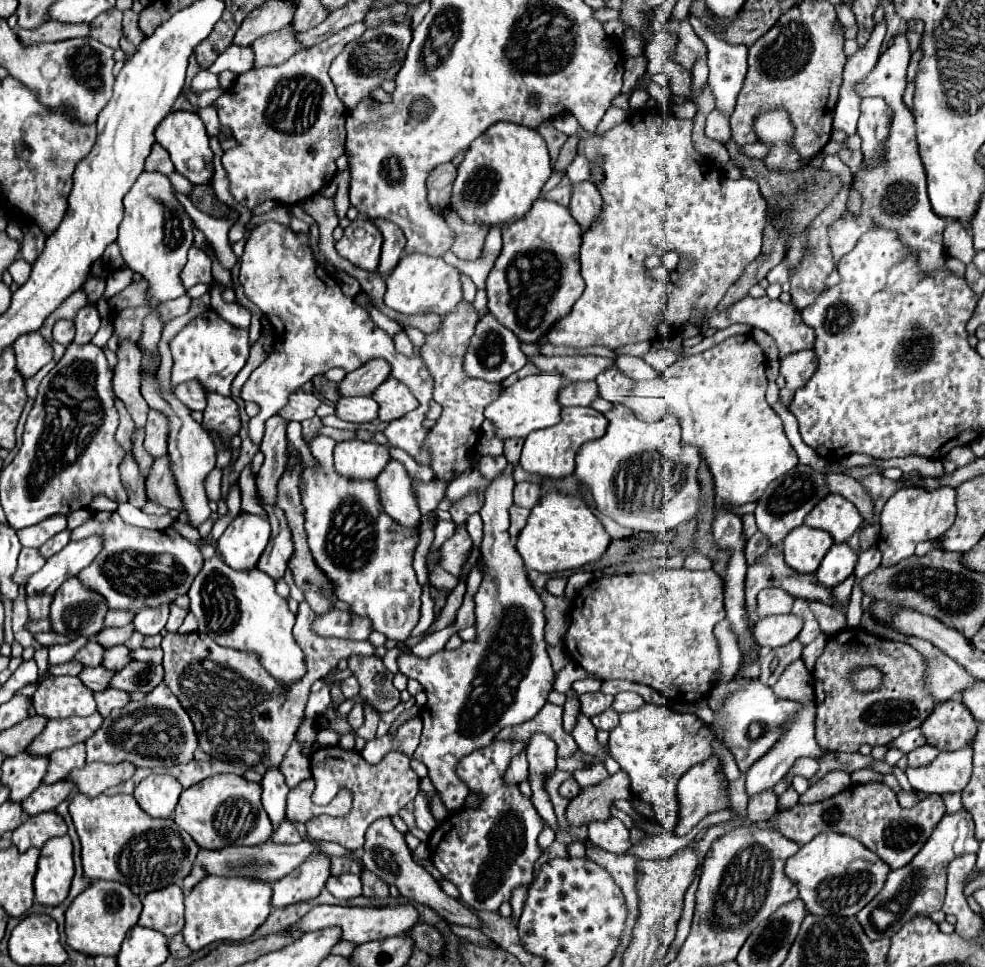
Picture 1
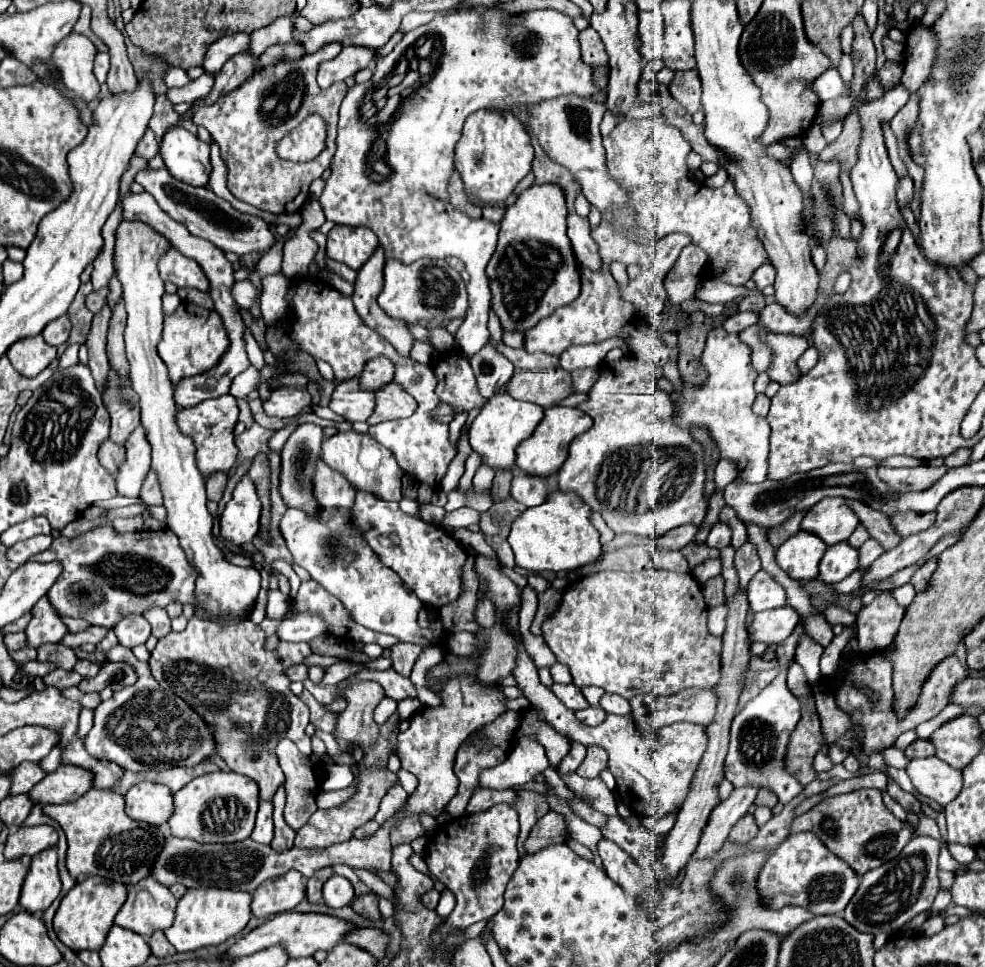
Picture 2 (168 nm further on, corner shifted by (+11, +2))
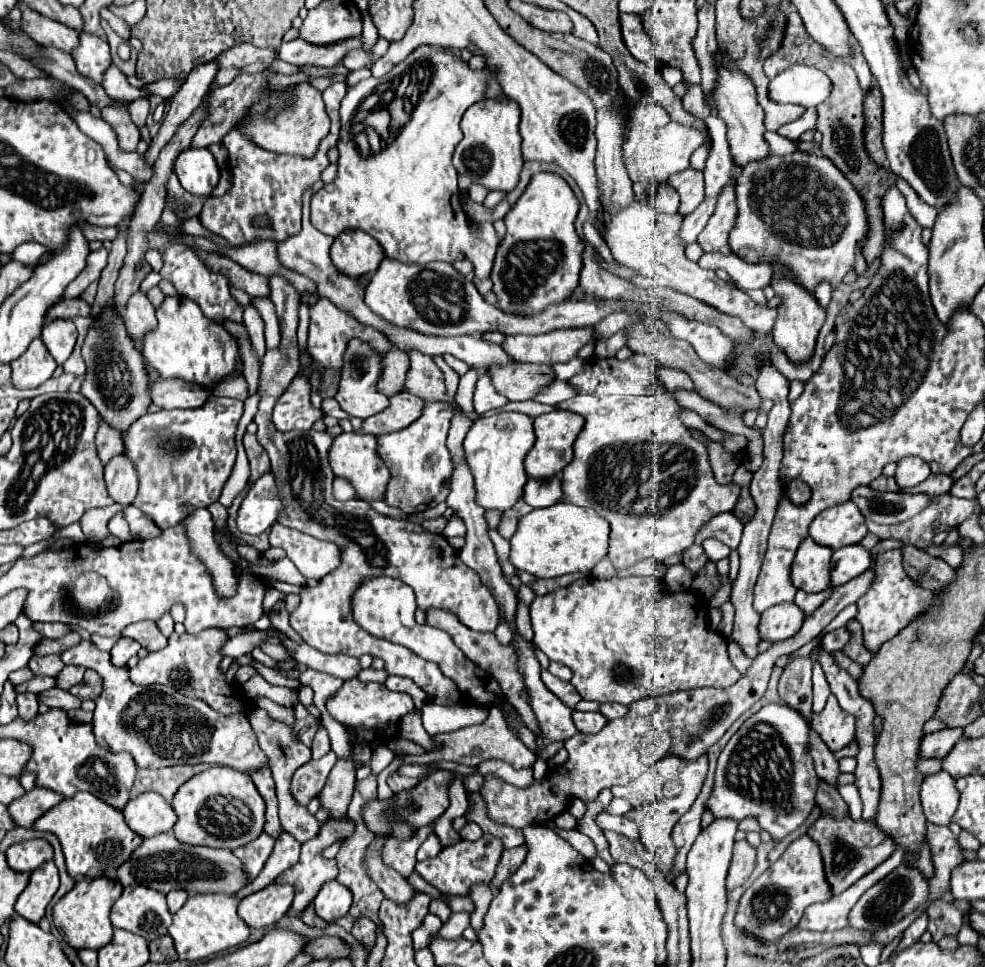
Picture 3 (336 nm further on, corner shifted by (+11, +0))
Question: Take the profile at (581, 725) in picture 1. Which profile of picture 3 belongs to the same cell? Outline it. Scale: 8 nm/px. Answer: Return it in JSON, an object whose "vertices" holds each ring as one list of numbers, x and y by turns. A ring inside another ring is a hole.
{"vertices":[[872,567,864,571,864,575,858,575,856,579,848,581,846,585,834,587,834,593,830,599,818,607,802,625,802,629,784,641,774,643,768,651,760,653,756,659,752,659,750,669,732,685,726,689,692,689,692,691,676,691,660,697,646,697,640,701,634,701,630,705,630,711,626,717,608,721,605,727,595,735,580,733,564,742,564,748,568,751,568,761,560,767,562,777,552,777,552,769,548,771,544,783,534,783,530,789,518,789,510,783,504,783,496,777,486,777,482,795,488,803,488,813,492,819,514,825,518,829,524,829,526,825,540,825,544,821,554,819,558,813,562,813,568,807,570,797,578,797,582,801,594,799,604,787,612,785,626,785,632,779,636,779,640,773,644,773,648,767,652,767,656,761,666,757,668,753,680,755,684,759,696,759,704,755,724,733,726,729,758,701,770,679,770,671,774,667,774,661,780,655,790,655,792,651,800,649,804,643,812,641,844,607,856,603,864,591,872,585]]}

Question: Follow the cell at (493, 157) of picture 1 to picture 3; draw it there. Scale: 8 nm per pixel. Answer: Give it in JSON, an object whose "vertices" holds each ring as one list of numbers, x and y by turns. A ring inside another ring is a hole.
{"vertices":[[508,97,484,99,466,109,462,117,462,133,464,139,458,143,454,151,454,167,460,175,468,175,472,183,486,187,488,191,512,191,520,179,520,171,524,167,522,159,522,137,518,133,520,111,514,101]]}

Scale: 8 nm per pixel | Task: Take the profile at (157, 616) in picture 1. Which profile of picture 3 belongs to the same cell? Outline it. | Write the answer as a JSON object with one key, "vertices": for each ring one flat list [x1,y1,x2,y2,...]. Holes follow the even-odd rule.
{"vertices":[[120,637,118,643,112,647,110,655,112,655,112,663,114,665,126,665,130,657,134,657,140,651,140,643,136,643,134,639,126,639]]}

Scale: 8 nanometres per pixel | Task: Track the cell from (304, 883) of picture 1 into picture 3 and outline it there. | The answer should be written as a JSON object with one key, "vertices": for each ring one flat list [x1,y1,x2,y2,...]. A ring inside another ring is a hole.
{"vertices":[[270,883,262,891,244,897,238,905,238,915,248,927,268,927,290,911,294,899,294,887,282,883]]}

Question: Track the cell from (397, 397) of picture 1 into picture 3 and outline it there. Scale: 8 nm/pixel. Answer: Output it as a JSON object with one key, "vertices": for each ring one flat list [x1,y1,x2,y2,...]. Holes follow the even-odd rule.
{"vertices":[[400,391,390,397,388,409,384,409,364,421,362,431,370,433,370,435,382,435,382,433,404,429,420,417,422,407,424,407,424,403,420,397,416,397,408,391]]}

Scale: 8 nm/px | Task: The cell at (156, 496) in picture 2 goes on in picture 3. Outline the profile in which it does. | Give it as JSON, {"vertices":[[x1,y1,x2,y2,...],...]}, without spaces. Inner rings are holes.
{"vertices":[[210,395,202,407,172,409,142,415,124,433,124,453,138,471,140,487,134,505,160,529,178,525,186,509,218,501,236,461,234,433,242,417,242,401]]}

